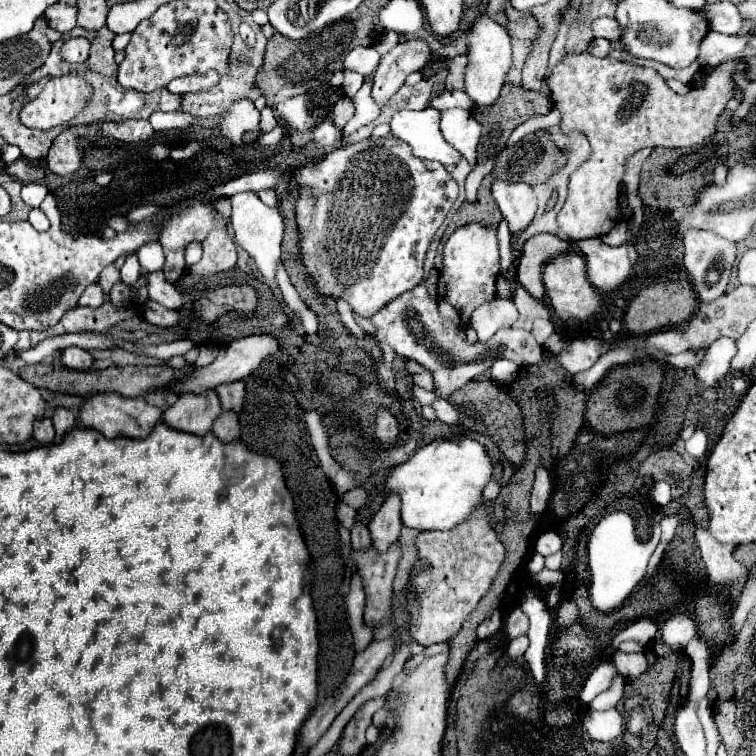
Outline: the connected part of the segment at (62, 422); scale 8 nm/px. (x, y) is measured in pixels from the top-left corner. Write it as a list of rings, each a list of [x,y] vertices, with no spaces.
[[[57,406],[53,412],[53,424],[55,424],[55,432],[57,436],[63,436],[69,428],[75,426],[75,414],[69,408]]]

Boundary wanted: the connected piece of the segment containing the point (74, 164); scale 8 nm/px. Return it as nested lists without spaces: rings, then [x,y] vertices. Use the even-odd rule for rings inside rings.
[[[73,126],[67,128],[57,136],[57,142],[53,142],[45,164],[55,174],[73,174],[81,166],[81,154],[77,146],[77,138],[93,138],[97,136],[95,126]]]

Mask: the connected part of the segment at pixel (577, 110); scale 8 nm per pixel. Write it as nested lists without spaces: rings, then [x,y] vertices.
[[[589,52],[583,54],[567,54],[557,68],[553,70],[549,78],[549,90],[553,98],[553,106],[561,112],[561,128],[565,132],[579,130],[585,132],[585,136],[591,144],[592,154],[590,158],[574,171],[569,179],[567,198],[563,208],[557,214],[559,228],[569,236],[569,240],[577,242],[583,238],[601,238],[609,234],[621,220],[621,208],[619,208],[619,194],[627,160],[645,146],[697,146],[703,144],[707,138],[715,134],[717,118],[725,110],[725,104],[729,98],[733,98],[735,84],[731,80],[731,68],[727,64],[717,66],[709,76],[705,86],[691,90],[685,96],[675,94],[665,80],[651,68],[635,66],[629,62],[621,62],[615,58],[595,58]]]

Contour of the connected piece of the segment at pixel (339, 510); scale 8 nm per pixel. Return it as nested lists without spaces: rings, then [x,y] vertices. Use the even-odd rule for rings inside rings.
[[[340,502],[336,508],[336,516],[341,524],[349,529],[355,520],[356,516],[356,509],[352,508],[351,506]]]

